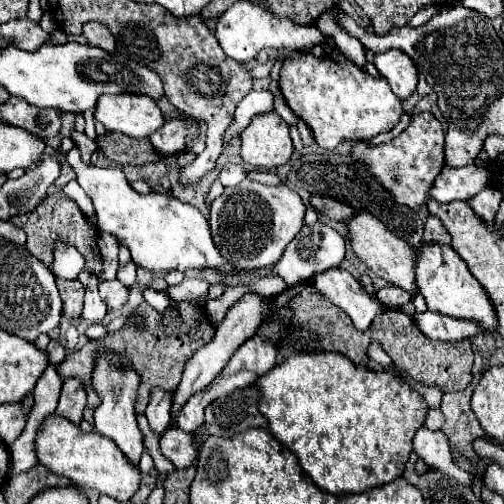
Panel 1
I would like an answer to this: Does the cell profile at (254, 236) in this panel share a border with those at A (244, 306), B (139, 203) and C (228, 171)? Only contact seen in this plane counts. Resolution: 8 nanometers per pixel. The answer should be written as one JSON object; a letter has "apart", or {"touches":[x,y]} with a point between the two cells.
{"A":"apart","B":{"touches":[217,247]},"C":{"touches":[237,184]}}

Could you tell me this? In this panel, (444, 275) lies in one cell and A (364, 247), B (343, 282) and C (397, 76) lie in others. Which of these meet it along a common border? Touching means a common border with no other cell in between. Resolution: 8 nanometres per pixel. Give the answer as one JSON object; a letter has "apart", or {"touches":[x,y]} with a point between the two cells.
{"A":{"touches":[414,272]},"B":"apart","C":"apart"}

